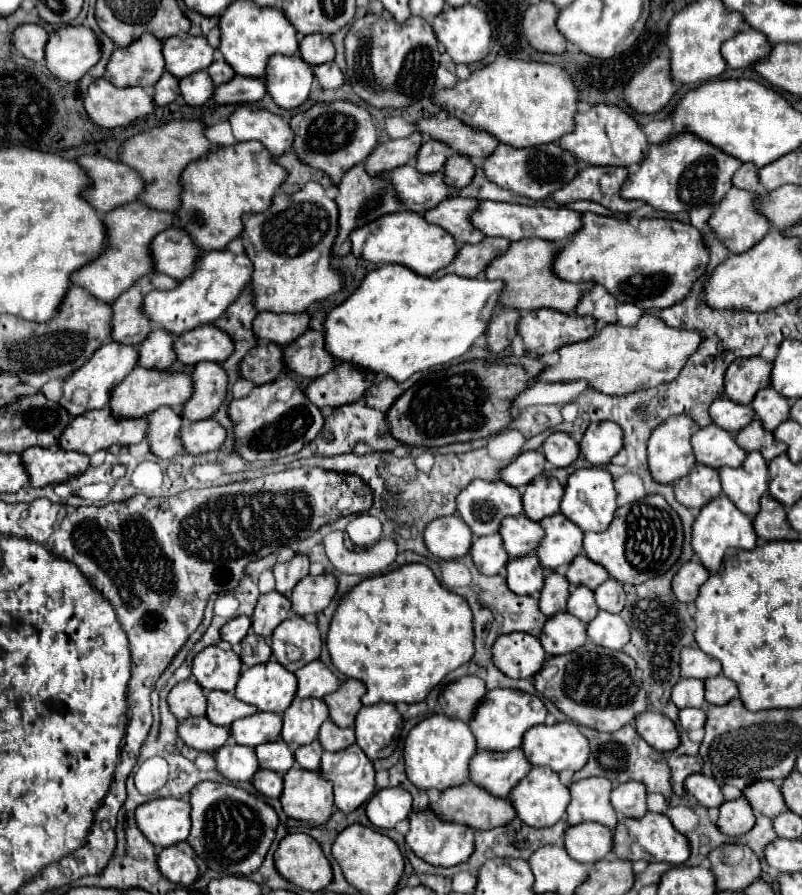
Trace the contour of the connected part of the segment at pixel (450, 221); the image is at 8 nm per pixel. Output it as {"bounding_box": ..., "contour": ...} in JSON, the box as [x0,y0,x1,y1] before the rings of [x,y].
{"bounding_box":[424,196,484,244],"contour":[[[450,196],[444,202],[440,202],[436,208],[428,210],[424,218],[432,224],[438,224],[446,228],[458,244],[476,244],[484,240],[484,232],[474,228],[472,224],[472,212],[478,208],[480,200],[474,198],[460,198]]]}

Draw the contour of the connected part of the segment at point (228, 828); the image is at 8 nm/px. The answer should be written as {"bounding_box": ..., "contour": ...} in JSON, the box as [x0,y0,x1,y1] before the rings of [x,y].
{"bounding_box":[186,782,278,876],"contour":[[[200,782],[192,788],[188,802],[192,806],[192,830],[186,842],[210,870],[250,876],[260,868],[278,826],[278,816],[272,806],[226,782]]]}

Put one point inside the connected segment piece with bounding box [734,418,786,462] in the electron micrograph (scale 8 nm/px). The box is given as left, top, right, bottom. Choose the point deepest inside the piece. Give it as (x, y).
(753, 437)

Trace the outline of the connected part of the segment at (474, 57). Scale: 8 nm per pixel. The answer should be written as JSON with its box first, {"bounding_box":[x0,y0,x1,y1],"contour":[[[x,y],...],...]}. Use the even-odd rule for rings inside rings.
{"bounding_box":[432,4,492,64],"contour":[[[464,4],[460,8],[446,8],[444,12],[440,12],[434,22],[432,22],[432,30],[436,32],[438,42],[446,48],[446,52],[450,54],[450,58],[454,60],[454,64],[472,64],[472,62],[480,62],[486,58],[486,54],[490,52],[490,38],[492,38],[492,30],[488,24],[488,18],[482,10],[478,10],[472,4]]]}

